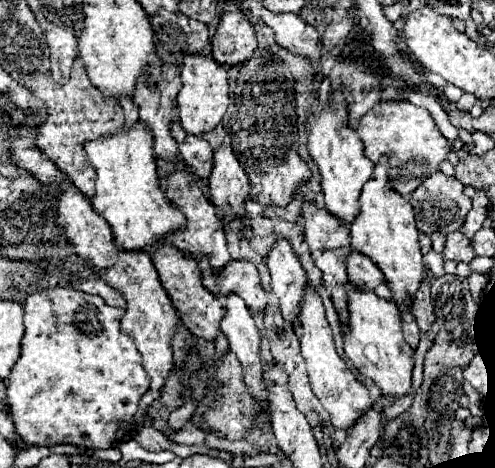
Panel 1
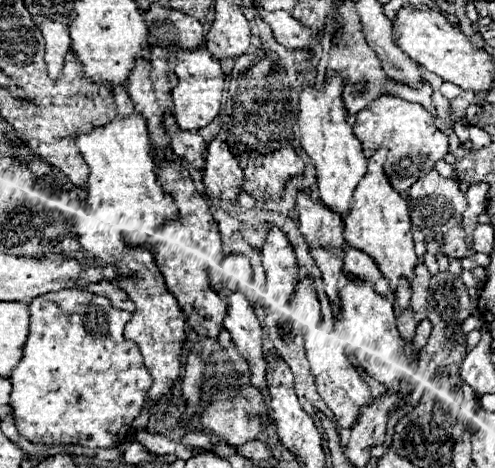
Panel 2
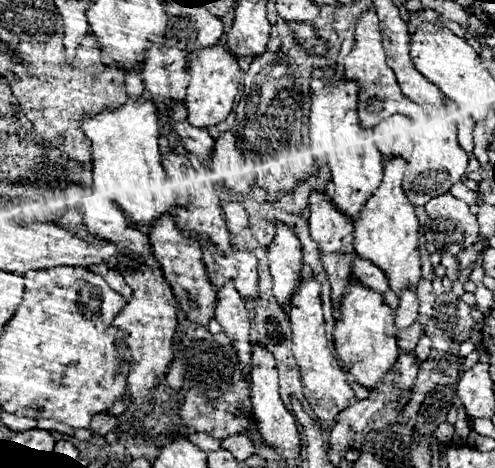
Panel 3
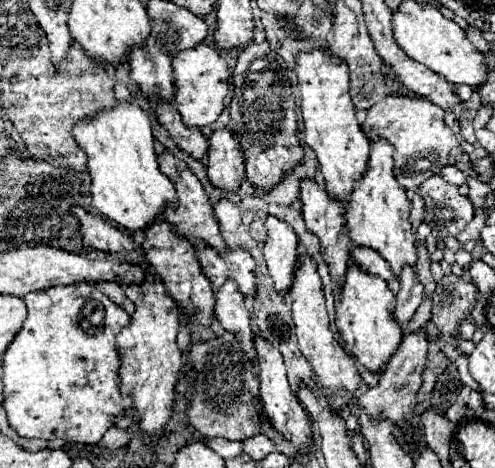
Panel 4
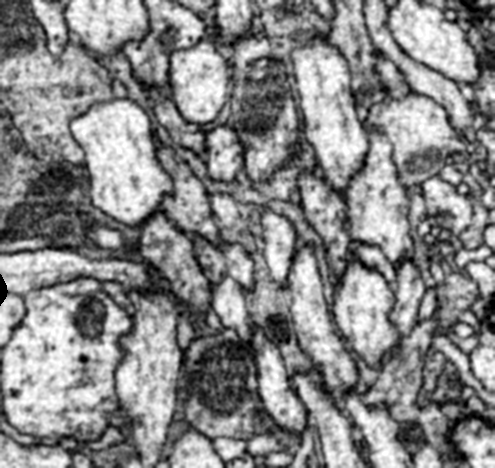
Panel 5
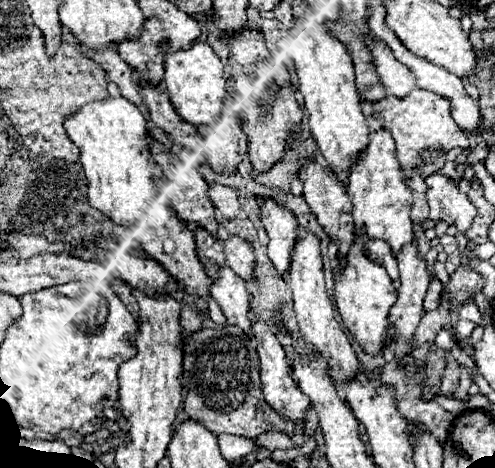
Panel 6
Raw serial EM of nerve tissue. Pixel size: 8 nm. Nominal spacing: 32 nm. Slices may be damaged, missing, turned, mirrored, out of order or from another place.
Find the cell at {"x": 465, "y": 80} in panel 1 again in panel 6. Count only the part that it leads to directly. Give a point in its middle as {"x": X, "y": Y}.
{"x": 424, "y": 27}

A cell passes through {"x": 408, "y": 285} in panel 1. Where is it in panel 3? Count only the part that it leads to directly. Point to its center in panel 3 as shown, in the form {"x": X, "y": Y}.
{"x": 388, "y": 234}

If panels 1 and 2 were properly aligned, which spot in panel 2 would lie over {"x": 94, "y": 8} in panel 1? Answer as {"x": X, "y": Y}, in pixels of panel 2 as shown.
{"x": 89, "y": 6}

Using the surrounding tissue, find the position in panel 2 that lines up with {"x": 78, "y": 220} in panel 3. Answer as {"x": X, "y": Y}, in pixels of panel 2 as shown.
{"x": 78, "y": 241}

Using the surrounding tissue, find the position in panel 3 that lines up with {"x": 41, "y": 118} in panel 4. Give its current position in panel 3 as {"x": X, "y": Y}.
{"x": 48, "y": 99}

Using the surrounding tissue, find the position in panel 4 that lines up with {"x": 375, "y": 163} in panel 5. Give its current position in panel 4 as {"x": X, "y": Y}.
{"x": 375, "y": 163}

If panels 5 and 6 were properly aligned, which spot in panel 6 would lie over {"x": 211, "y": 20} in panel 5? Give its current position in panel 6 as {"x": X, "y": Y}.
{"x": 208, "y": 23}

